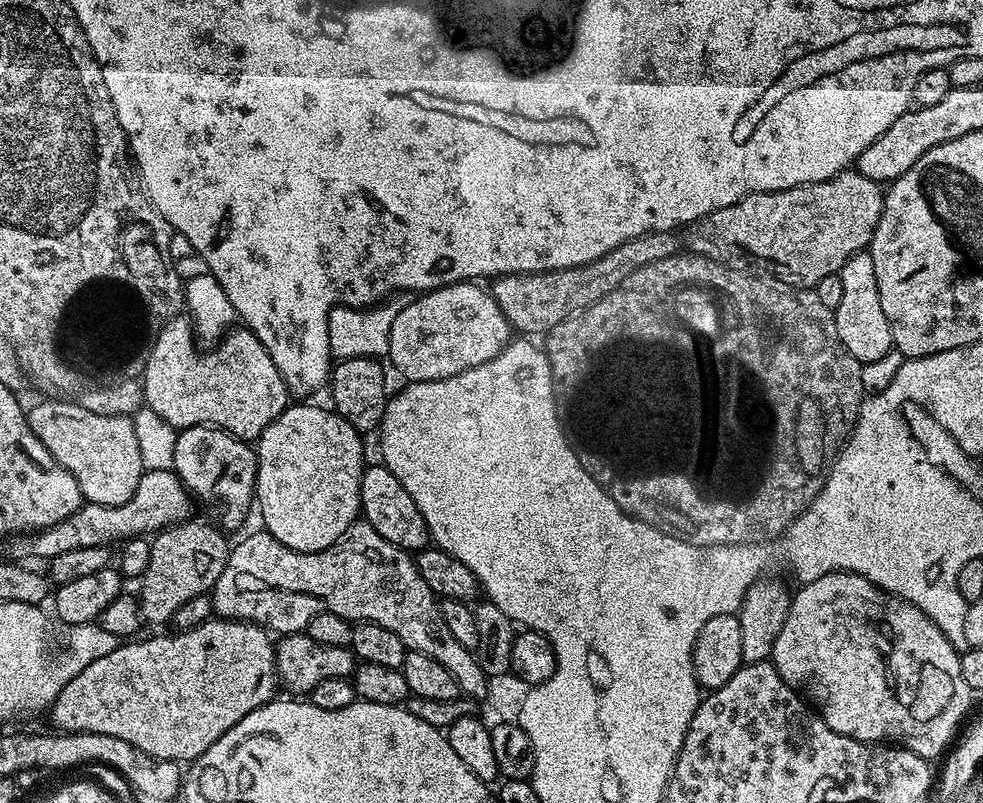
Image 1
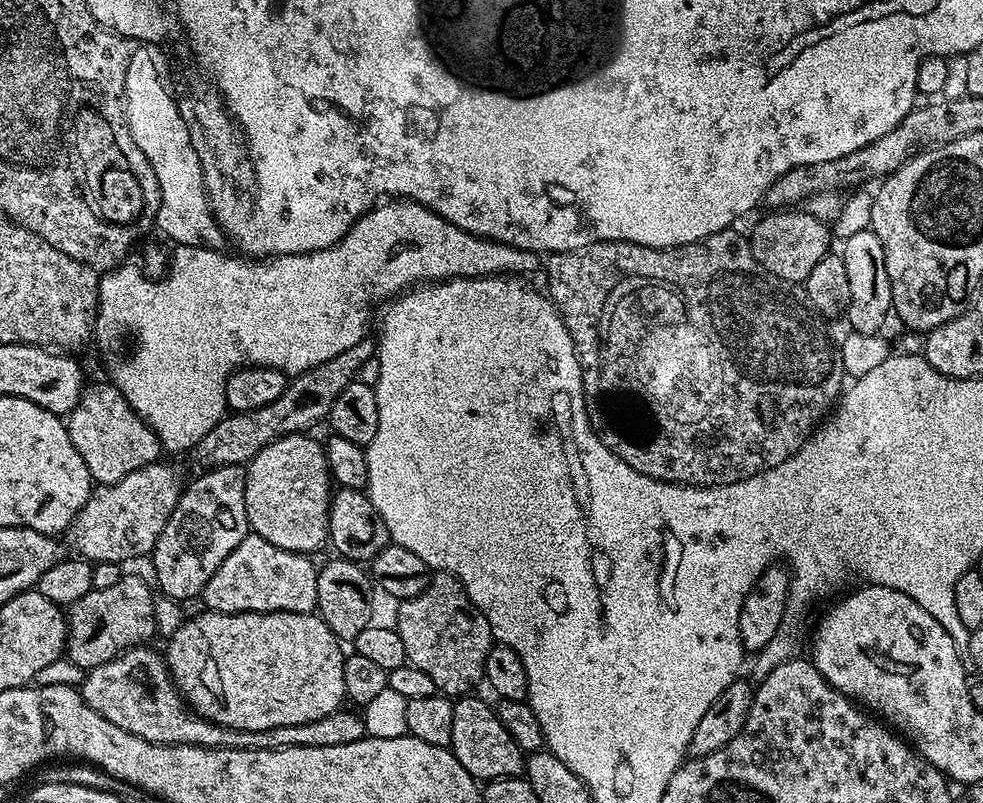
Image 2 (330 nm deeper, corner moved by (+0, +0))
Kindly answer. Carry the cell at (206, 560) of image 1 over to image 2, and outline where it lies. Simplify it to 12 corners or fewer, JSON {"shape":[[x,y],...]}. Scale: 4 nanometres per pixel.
{"shape":[[121,575],[67,609],[67,659],[97,668],[157,635],[154,588]]}

